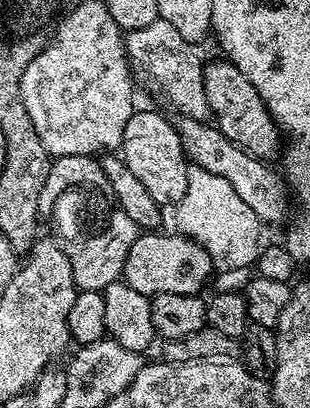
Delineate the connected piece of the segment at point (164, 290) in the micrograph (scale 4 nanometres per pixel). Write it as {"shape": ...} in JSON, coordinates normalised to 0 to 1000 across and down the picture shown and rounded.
{"shape":[[[461,566],[448,583],[416,605],[397,647],[394,686],[429,713],[494,730],[506,723],[642,723],[658,713],[655,696],[687,672],[687,652],[661,605],[648,605],[600,576],[574,569]]]}

